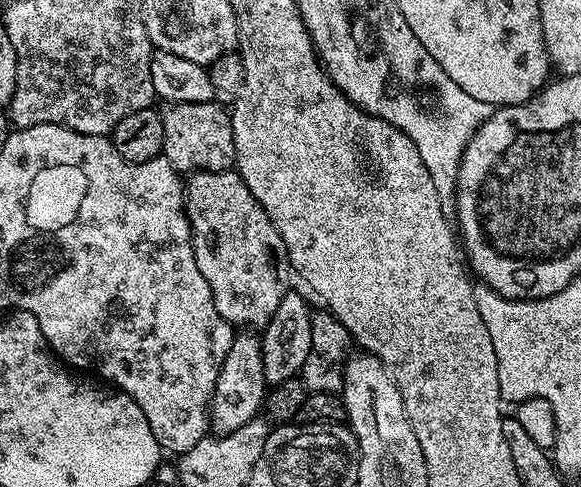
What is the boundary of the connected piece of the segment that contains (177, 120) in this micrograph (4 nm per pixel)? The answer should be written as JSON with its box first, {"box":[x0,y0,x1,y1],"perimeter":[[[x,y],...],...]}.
{"box":[163,102,235,172],"perimeter":[[[178,102],[164,107],[163,142],[165,149],[163,157],[177,169],[178,172],[196,172],[199,170],[234,169],[235,132],[230,111],[222,103],[212,102]]]}

